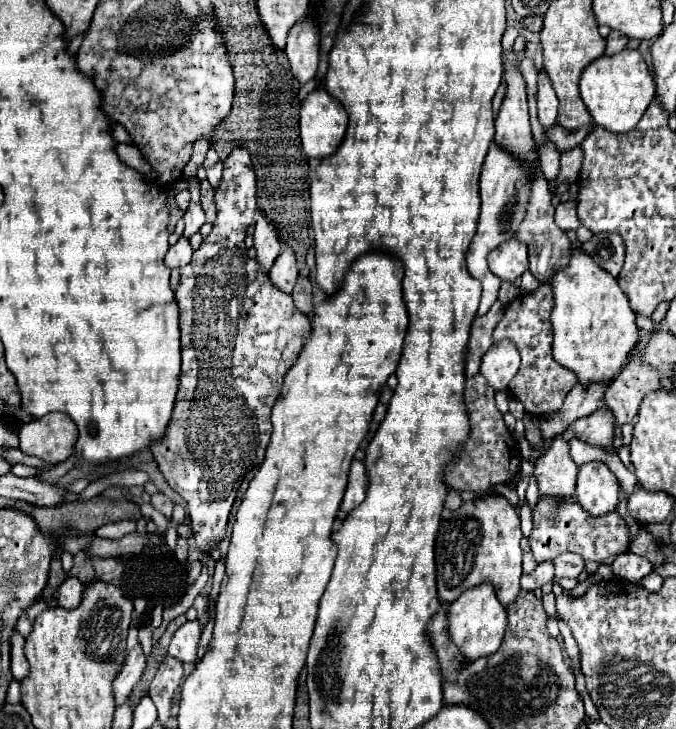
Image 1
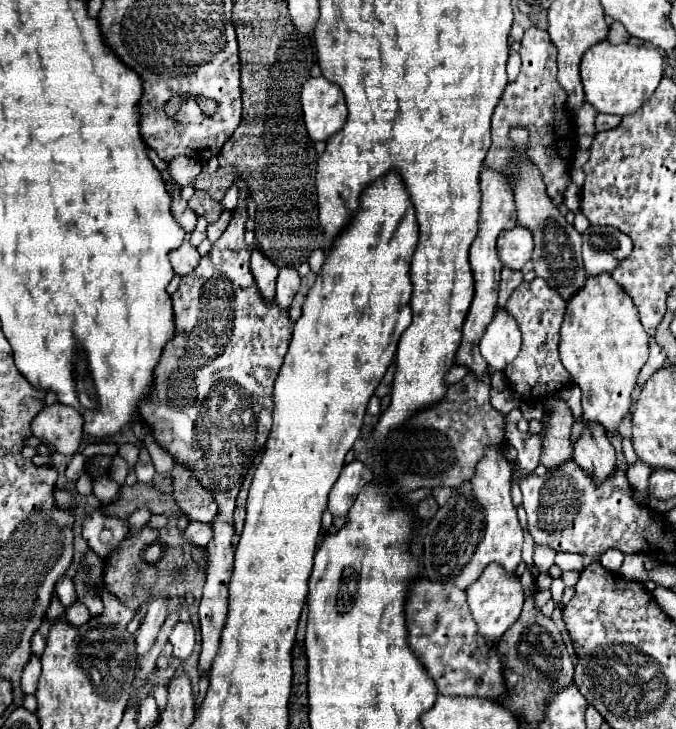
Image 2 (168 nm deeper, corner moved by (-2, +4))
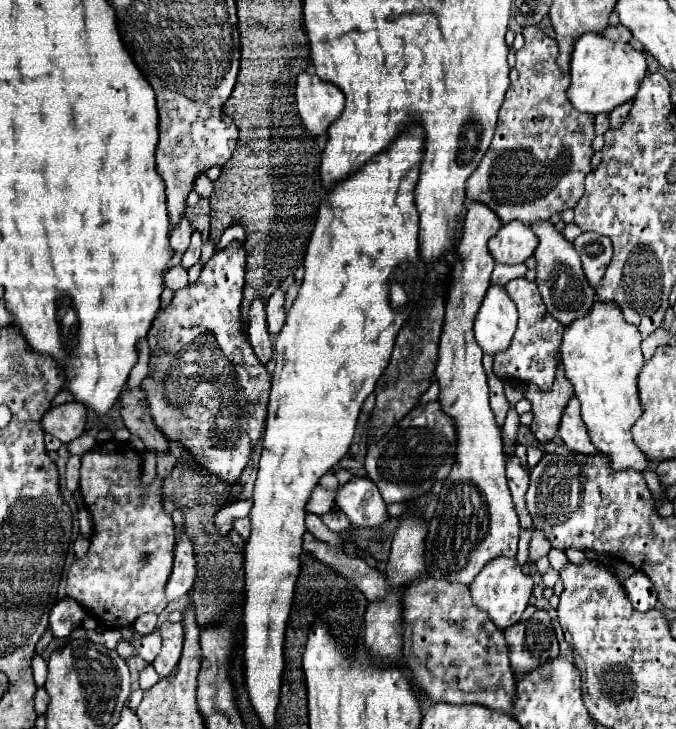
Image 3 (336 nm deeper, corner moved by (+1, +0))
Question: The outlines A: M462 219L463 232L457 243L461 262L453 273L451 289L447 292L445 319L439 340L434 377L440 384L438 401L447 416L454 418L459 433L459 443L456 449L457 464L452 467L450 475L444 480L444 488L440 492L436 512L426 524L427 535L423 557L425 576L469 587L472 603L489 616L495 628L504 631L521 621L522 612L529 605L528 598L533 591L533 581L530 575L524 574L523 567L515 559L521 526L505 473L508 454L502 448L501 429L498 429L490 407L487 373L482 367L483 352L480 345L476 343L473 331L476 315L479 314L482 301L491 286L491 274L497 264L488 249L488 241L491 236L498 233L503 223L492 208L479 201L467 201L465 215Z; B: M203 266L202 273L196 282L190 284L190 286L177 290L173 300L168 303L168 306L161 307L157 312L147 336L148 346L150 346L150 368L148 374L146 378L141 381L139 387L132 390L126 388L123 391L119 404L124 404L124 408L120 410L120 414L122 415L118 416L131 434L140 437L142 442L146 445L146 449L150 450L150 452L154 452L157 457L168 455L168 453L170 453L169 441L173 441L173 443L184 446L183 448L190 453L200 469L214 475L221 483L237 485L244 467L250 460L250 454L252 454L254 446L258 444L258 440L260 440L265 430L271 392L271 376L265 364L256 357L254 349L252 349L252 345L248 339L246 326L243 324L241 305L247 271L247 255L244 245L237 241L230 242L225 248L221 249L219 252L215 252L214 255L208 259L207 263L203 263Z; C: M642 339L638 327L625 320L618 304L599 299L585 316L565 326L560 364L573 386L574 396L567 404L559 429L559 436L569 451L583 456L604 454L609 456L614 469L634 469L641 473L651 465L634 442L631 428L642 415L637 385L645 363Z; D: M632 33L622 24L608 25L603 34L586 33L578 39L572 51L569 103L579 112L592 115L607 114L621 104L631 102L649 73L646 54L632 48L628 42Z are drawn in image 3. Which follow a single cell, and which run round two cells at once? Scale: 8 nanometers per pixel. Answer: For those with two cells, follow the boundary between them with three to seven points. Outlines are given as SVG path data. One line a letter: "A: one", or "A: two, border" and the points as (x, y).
A: two, border (514, 558), (499, 555), (492, 559), (473, 578), (469, 586)
B: two, border (139, 386), (144, 393), (148, 414), (152, 422), (168, 441)
C: two, border (575, 394), (580, 404), (580, 415), (587, 433), (593, 445), (601, 453)
D: two, border (600, 35), (614, 40), (627, 43)

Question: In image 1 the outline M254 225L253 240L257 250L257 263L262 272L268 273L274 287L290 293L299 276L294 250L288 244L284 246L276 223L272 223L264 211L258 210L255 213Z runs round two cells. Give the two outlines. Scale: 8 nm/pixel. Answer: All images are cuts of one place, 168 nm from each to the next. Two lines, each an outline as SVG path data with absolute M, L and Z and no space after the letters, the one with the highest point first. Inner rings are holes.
M258 210L255 213L254 225L253 240L255 250L257 250L256 261L261 266L262 272L268 273L284 244L280 239L276 223L272 223L264 211Z
M285 244L279 256L277 256L273 267L268 272L274 287L282 292L290 293L293 291L294 284L299 276L296 256L290 245Z

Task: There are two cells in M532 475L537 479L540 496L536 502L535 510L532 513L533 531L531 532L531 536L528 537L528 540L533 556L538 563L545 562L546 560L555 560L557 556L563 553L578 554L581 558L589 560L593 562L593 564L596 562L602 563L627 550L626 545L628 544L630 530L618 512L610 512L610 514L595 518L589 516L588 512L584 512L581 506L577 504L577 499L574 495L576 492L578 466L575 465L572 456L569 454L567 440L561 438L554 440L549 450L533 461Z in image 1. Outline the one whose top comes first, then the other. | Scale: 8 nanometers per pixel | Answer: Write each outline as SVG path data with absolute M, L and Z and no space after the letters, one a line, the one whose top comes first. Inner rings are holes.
M561 438L554 440L545 454L540 455L533 461L532 475L537 479L540 496L558 497L558 499L574 497L578 466L575 465L572 456L569 454L568 441Z
M539 496L532 513L533 531L528 537L531 551L538 563L552 561L563 553L574 553L594 563L602 563L626 551L630 530L618 512L610 512L600 518L584 512L575 497Z

